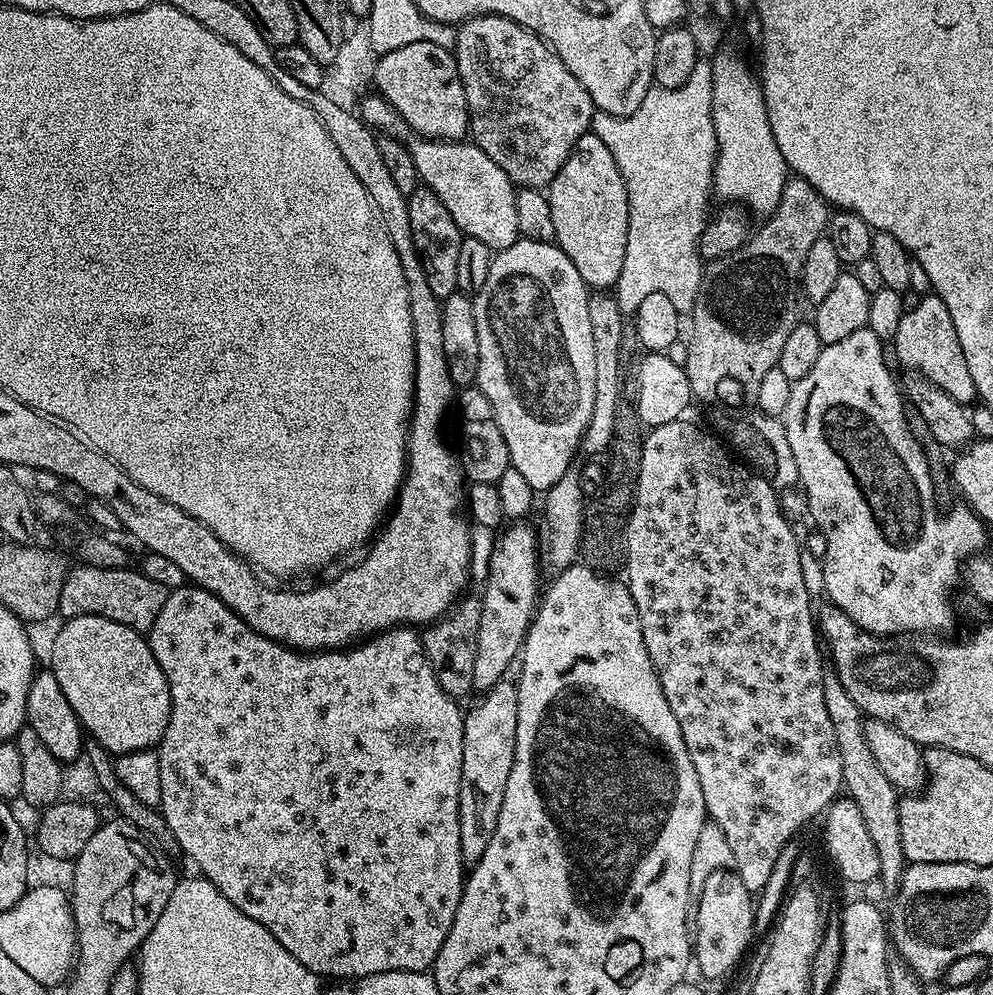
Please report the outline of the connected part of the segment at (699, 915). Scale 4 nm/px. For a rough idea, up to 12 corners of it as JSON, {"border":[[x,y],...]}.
{"border":[[734,870],[706,878],[694,964],[724,976],[752,940],[753,893]]}

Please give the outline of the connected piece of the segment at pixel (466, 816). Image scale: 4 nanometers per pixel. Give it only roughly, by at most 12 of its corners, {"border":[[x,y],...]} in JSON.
{"border":[[505,678],[464,712],[458,842],[477,864],[514,764],[518,698]]}

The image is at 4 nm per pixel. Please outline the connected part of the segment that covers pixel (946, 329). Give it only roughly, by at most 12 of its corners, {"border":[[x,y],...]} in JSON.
{"border":[[922,296],[898,322],[896,356],[954,402],[977,399],[946,302]]}

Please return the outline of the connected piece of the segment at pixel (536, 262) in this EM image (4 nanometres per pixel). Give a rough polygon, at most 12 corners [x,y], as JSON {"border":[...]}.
{"border":[[518,238],[475,293],[476,384],[533,493],[594,410],[590,289]]}

